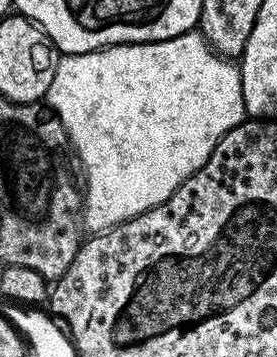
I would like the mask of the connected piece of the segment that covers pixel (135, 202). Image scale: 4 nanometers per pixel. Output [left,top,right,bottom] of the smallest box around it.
[47,32,246,232]

